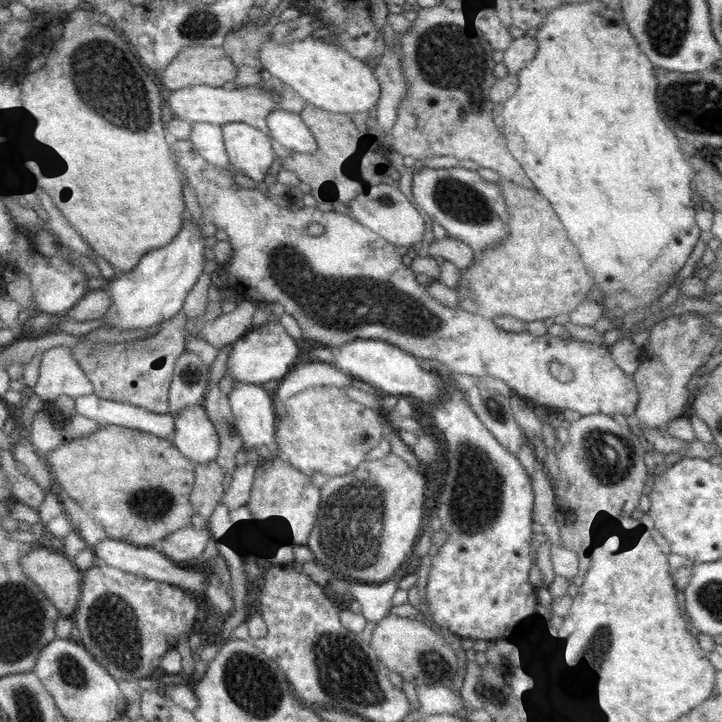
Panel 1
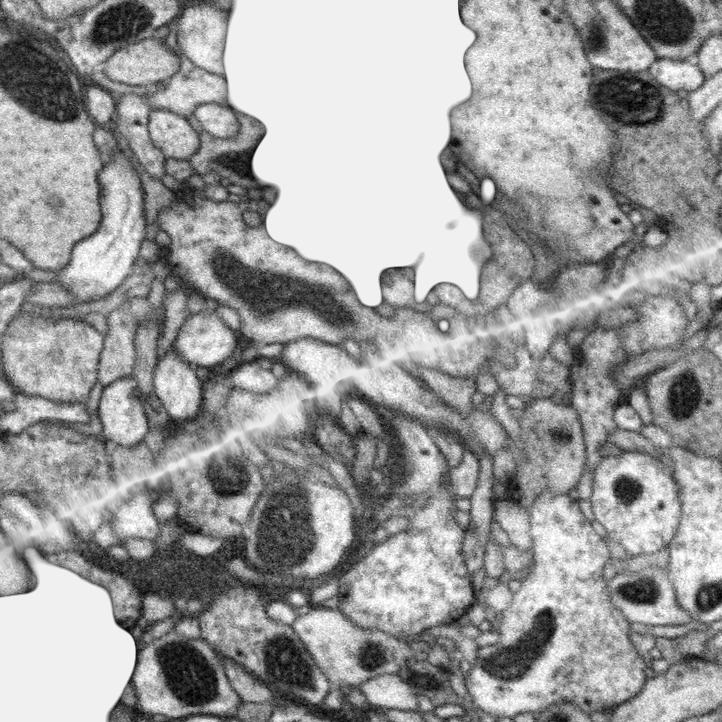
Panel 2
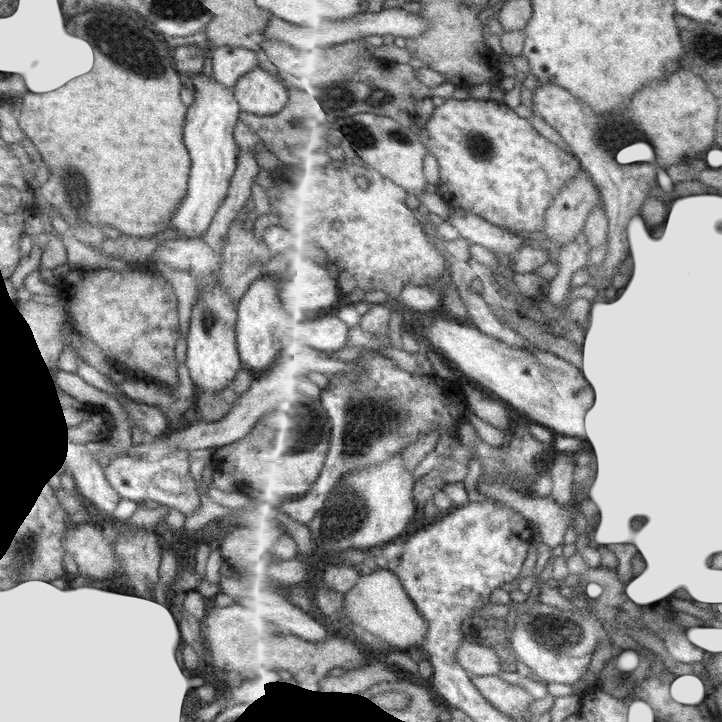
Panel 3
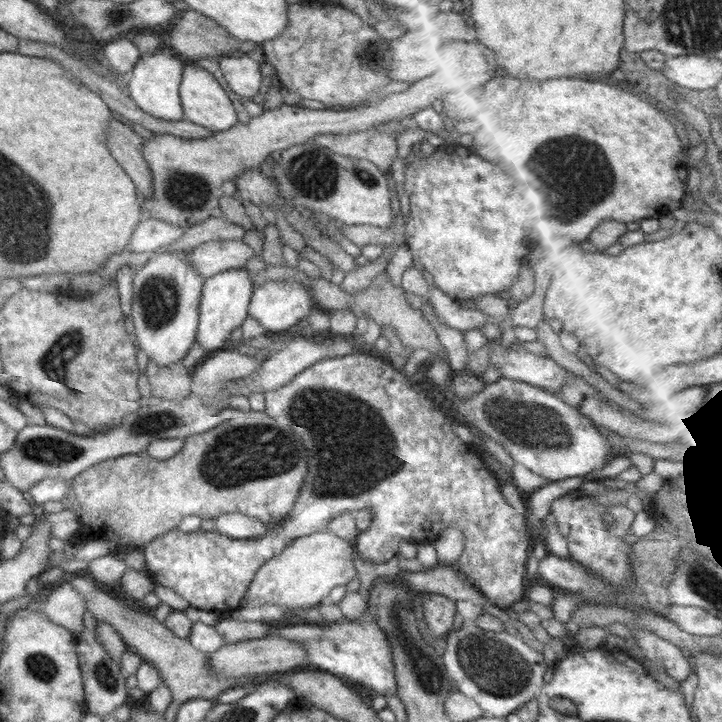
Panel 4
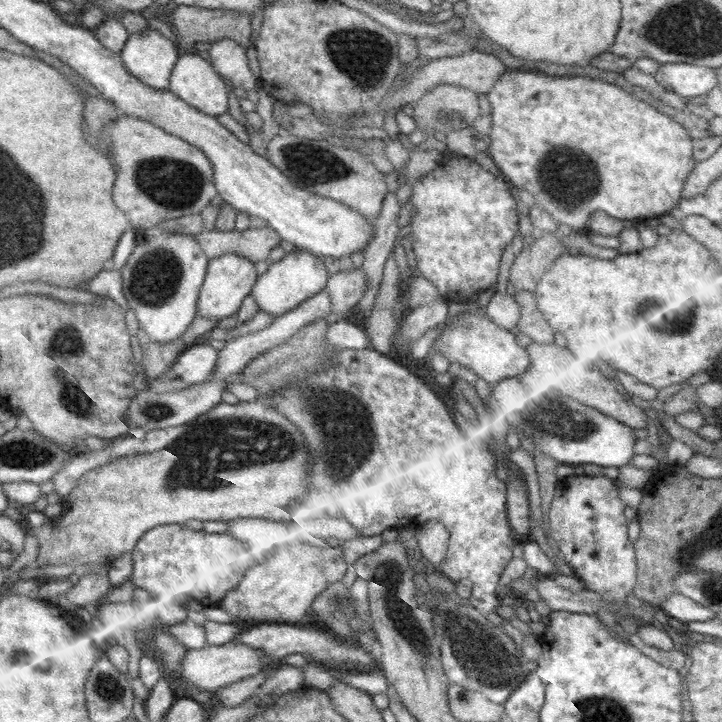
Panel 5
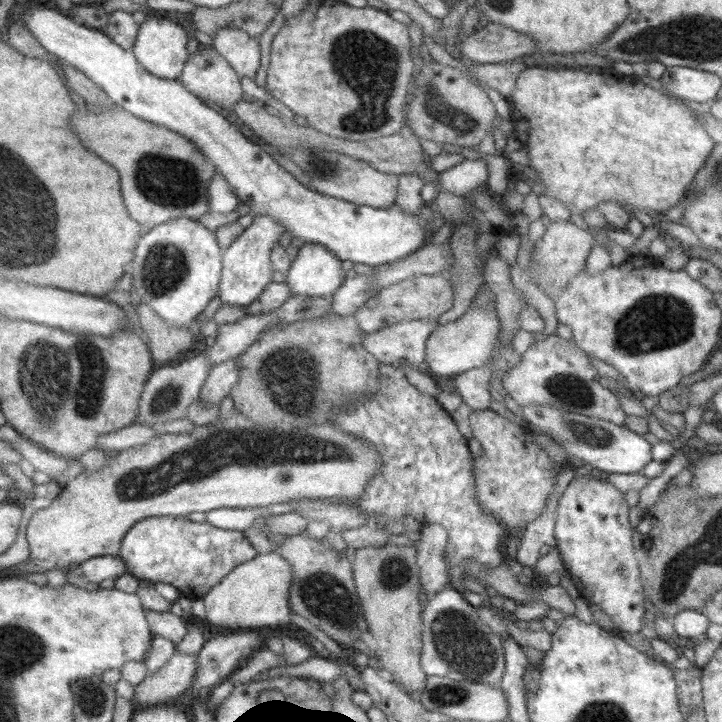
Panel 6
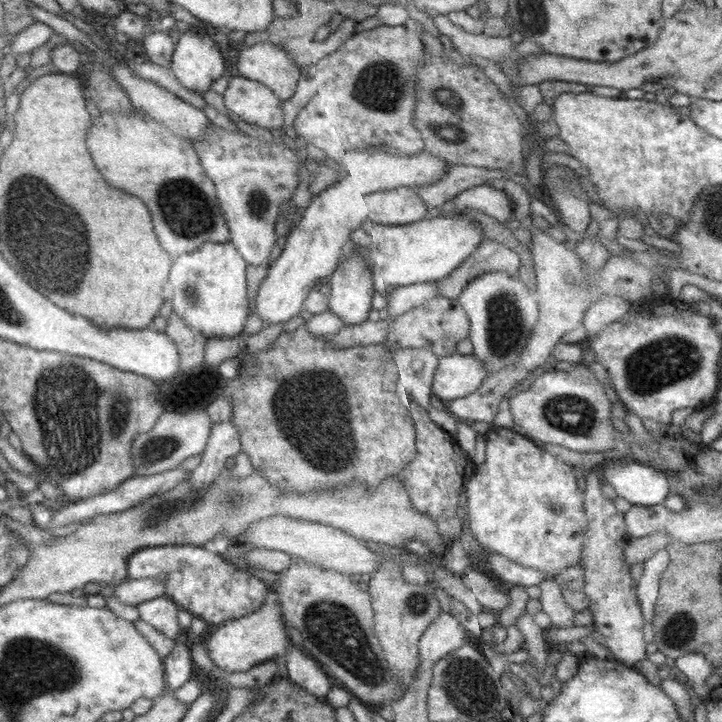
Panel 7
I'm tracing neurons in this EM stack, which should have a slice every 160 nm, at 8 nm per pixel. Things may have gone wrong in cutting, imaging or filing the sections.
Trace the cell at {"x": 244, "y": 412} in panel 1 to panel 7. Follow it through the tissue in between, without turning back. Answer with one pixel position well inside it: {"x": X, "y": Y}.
{"x": 313, "y": 248}

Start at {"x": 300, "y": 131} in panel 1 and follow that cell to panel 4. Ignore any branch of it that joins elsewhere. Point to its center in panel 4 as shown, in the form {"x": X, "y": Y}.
{"x": 242, "y": 74}

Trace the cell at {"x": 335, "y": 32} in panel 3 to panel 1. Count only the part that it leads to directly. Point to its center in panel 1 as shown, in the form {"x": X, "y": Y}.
{"x": 199, "y": 104}

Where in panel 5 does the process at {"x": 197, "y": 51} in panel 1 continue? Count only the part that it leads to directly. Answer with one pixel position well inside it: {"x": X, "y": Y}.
{"x": 200, "y": 25}

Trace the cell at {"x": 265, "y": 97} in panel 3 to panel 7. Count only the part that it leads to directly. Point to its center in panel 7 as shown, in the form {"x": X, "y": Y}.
{"x": 250, "y": 100}

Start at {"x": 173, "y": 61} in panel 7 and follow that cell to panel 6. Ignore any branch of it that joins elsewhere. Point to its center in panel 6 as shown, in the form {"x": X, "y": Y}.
{"x": 160, "y": 46}

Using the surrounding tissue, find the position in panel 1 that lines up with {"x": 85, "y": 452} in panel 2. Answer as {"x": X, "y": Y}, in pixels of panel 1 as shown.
{"x": 158, "y": 459}

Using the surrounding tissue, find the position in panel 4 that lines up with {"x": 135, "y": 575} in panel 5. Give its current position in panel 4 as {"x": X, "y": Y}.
{"x": 142, "y": 573}

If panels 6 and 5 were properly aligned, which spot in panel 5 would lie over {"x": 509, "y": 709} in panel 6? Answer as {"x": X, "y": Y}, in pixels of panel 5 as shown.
{"x": 521, "y": 712}

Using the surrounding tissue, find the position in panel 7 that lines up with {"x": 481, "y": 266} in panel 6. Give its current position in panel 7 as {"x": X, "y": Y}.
{"x": 503, "y": 291}

